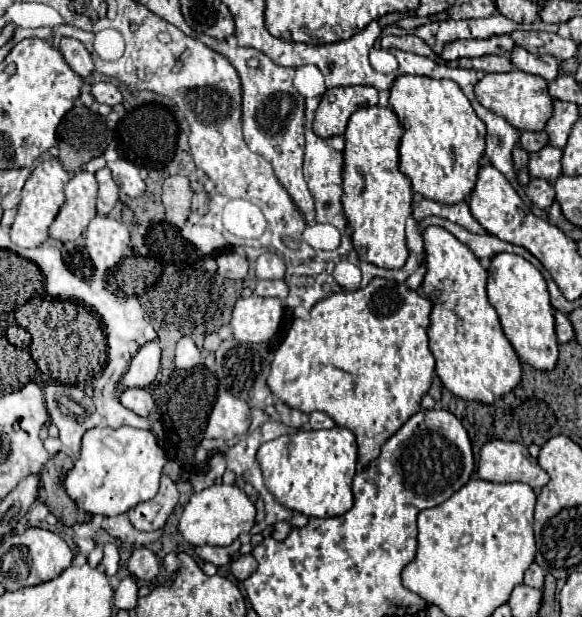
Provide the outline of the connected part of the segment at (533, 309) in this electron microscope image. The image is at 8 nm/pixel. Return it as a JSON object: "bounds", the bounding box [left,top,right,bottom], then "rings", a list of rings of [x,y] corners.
{"bounds":[487,253,559,371],"rings":[[[497,253],[491,259],[491,267],[487,269],[487,297],[489,303],[495,307],[501,327],[513,345],[515,353],[521,361],[533,365],[541,371],[551,371],[557,365],[559,357],[559,343],[555,337],[555,321],[553,321],[553,307],[549,301],[547,283],[541,271],[531,265],[527,259],[515,253]]]}

